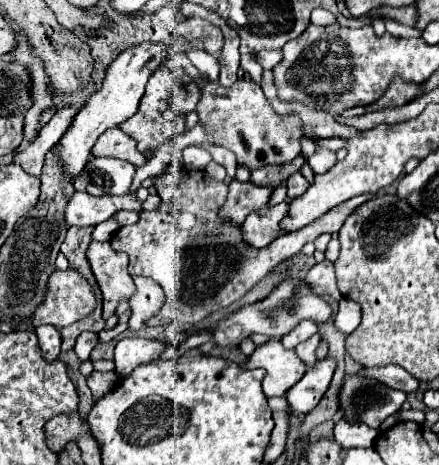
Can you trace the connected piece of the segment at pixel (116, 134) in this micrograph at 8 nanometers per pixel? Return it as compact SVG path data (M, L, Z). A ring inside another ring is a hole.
M118 127L108 129L104 135L98 137L98 141L92 147L92 155L96 157L116 157L122 161L132 163L134 167L142 167L146 163L144 155L136 149L136 141L128 137Z

